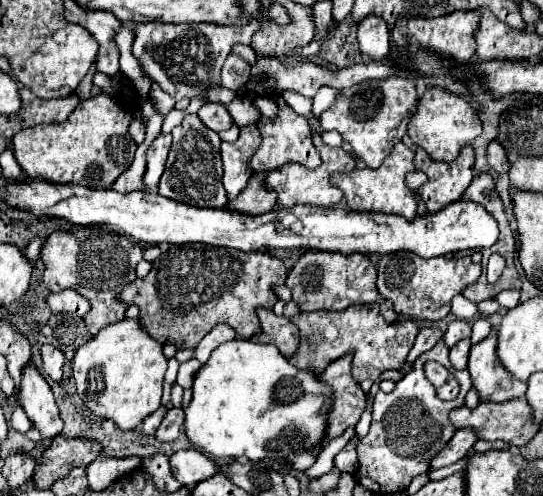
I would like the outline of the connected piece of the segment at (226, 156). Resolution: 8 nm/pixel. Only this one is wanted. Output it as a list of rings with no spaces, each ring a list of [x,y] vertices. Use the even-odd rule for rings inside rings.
[[[250,123],[240,129],[240,137],[234,143],[222,141],[220,153],[222,153],[222,163],[224,163],[224,189],[228,193],[228,199],[234,199],[248,183],[252,169],[250,169],[250,159],[260,147],[260,131],[256,123]]]

